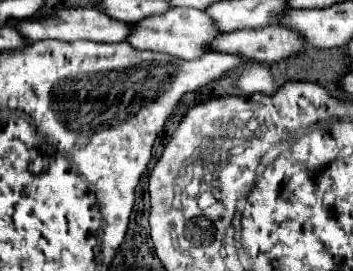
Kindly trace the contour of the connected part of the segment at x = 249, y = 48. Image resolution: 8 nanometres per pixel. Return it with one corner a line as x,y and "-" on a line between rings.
278,27
238,29
212,39
208,43
208,49
228,55
240,55
258,63
274,63
304,49
304,39
300,39
296,31
284,31

